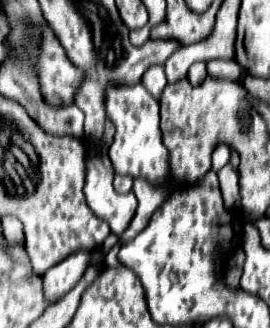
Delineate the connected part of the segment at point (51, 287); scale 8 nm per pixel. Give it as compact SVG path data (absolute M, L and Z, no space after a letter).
M101 251L73 253L73 257L67 257L65 261L61 261L61 265L51 267L43 275L43 295L45 295L45 299L55 303L65 293L69 293L69 289L73 289L73 285L81 279L85 265L89 265L91 259L103 259L103 253Z

